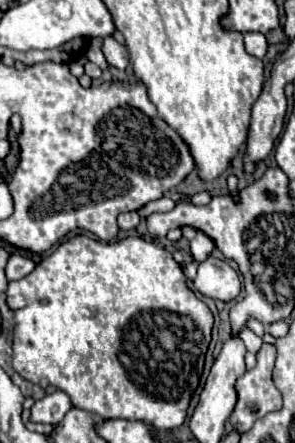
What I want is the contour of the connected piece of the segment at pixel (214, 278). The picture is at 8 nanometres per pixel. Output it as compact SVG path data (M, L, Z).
M209 255L199 265L193 287L205 297L219 299L219 301L231 301L239 295L241 281L239 281L237 271L227 261L215 259Z

